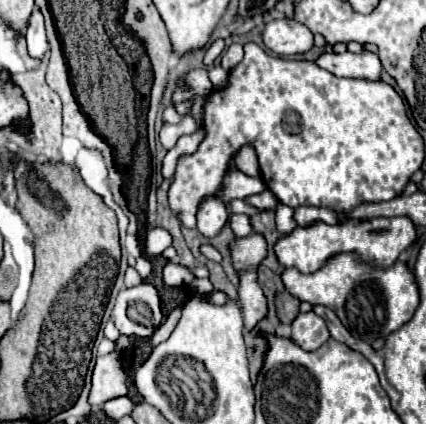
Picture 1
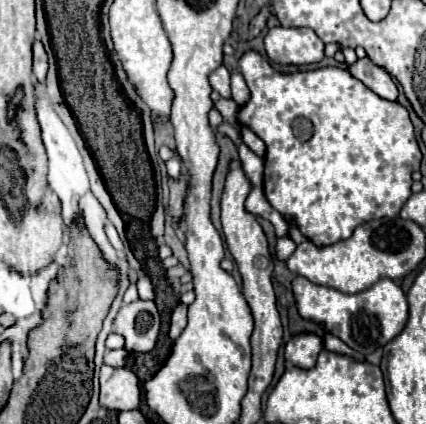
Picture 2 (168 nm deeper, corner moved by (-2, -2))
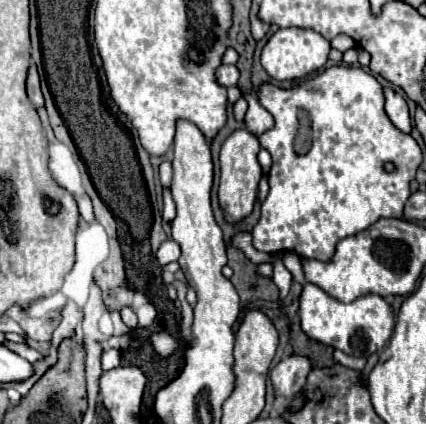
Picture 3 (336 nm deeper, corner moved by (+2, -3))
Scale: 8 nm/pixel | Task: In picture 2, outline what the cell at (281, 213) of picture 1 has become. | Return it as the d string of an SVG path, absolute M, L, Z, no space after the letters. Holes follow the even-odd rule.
M288 234L286 236L280 236L278 238L278 244L276 244L276 256L280 260L286 260L294 252L294 248L296 248L296 244L294 244L294 240Z

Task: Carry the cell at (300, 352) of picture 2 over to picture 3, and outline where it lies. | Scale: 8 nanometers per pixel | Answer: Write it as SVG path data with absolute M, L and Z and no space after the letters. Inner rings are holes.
M290 355L282 359L272 371L270 371L270 381L274 387L276 397L284 397L286 401L294 399L310 373L310 361L300 355Z

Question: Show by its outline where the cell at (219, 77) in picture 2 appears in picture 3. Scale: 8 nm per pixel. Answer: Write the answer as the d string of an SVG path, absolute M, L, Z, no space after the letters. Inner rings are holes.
M222 65L218 71L216 71L216 79L218 83L226 85L226 87L232 87L238 83L238 77L240 77L240 71L236 69L236 65Z

